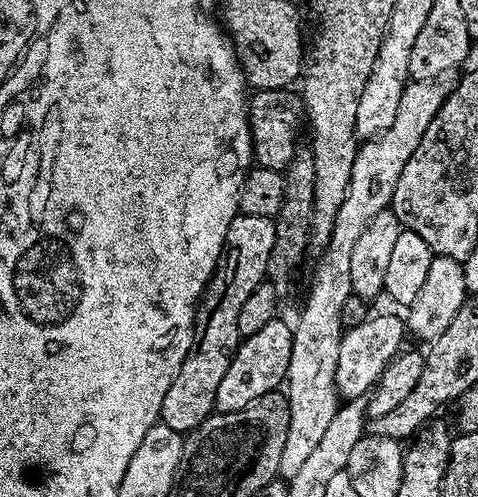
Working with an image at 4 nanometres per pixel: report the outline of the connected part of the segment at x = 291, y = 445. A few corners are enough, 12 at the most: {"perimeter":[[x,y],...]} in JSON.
{"perimeter":[[409,81],[358,149],[349,190],[293,323],[284,393],[289,480],[340,405],[351,253],[453,83]]}

